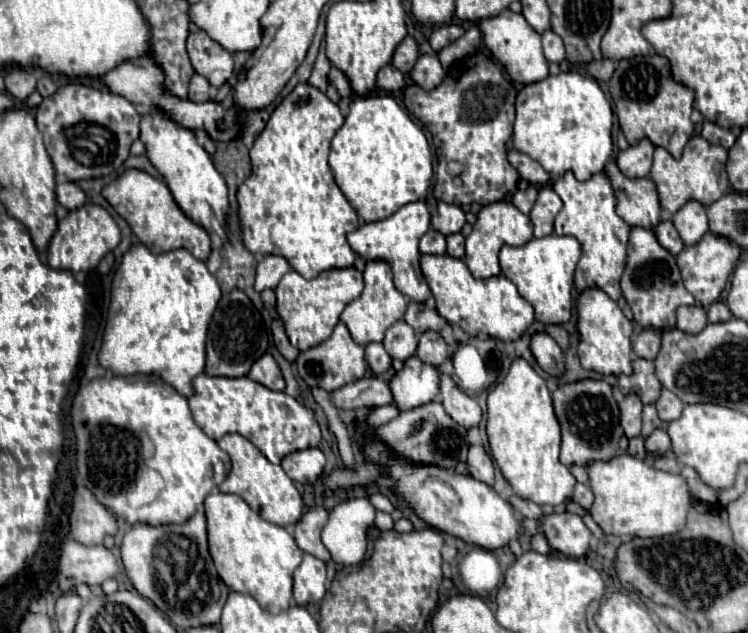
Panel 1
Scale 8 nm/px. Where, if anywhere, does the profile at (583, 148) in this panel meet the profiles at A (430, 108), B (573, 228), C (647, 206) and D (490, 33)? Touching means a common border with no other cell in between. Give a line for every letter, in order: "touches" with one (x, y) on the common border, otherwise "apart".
A: touches (515, 116)
B: touches (576, 177)
C: touches (607, 164)
D: touches (534, 82)

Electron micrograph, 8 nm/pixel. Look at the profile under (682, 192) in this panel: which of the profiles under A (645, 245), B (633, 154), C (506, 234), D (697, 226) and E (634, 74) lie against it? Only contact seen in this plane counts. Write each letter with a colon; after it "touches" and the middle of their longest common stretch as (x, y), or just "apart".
A: apart
B: touches (652, 162)
C: apart
D: touches (688, 202)
E: touches (682, 151)

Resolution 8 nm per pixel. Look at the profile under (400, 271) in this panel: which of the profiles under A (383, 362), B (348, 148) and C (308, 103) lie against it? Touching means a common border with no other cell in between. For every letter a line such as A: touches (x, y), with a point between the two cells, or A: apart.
A: apart
B: touches (394, 211)
C: touches (348, 241)

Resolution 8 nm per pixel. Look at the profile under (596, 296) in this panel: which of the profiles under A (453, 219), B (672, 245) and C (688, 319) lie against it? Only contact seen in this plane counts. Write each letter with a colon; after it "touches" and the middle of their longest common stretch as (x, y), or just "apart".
A: apart
B: apart
C: apart

